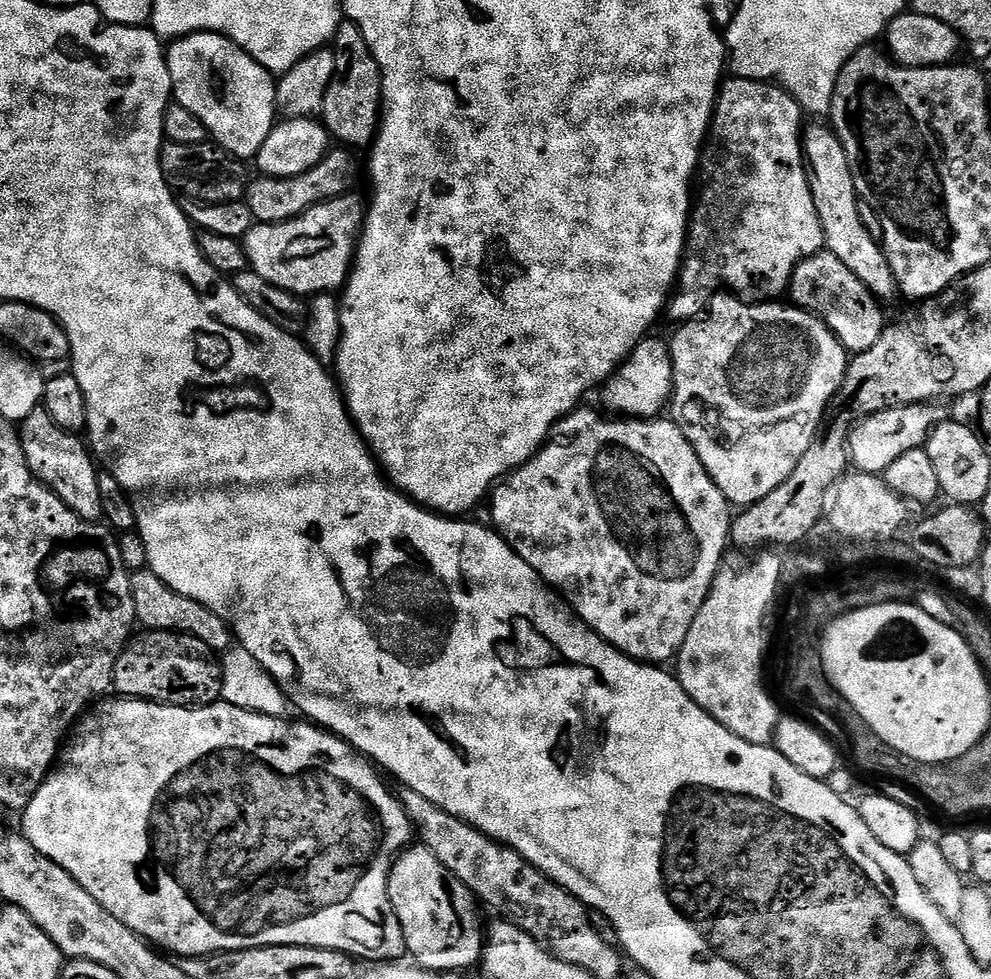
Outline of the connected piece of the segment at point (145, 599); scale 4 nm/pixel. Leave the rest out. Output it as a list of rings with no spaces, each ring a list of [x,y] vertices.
[[[150,570],[133,571],[131,578],[134,610],[141,629],[149,632],[180,632],[183,636],[193,636],[206,642],[206,646],[210,646],[210,650],[217,654],[223,654],[233,647],[232,627],[218,618],[214,610],[210,610],[202,602],[194,602],[194,598],[178,594]]]

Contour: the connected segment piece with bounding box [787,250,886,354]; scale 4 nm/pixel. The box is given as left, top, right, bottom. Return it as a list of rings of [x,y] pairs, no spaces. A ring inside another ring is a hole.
[[[827,250],[814,253],[796,267],[788,282],[787,295],[796,307],[815,312],[849,354],[870,350],[870,346],[874,346],[874,342],[878,342],[884,333],[886,319],[880,309],[883,308],[881,301],[872,295],[854,270],[850,270],[841,259]]]

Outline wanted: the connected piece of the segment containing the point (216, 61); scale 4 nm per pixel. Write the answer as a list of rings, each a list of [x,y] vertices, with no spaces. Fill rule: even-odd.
[[[193,32],[175,41],[176,56],[168,56],[175,103],[186,106],[206,126],[209,137],[231,156],[251,161],[278,122],[277,81],[233,40],[216,32]]]

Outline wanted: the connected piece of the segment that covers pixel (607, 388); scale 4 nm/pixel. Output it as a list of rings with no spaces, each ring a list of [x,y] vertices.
[[[645,338],[627,360],[608,377],[603,385],[604,404],[609,413],[620,418],[656,418],[669,407],[672,398],[672,349],[669,341]]]

